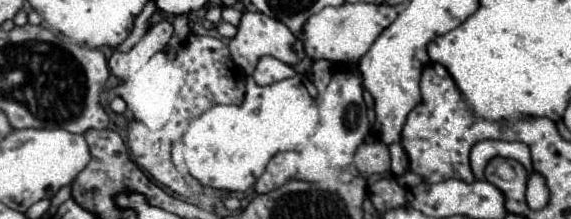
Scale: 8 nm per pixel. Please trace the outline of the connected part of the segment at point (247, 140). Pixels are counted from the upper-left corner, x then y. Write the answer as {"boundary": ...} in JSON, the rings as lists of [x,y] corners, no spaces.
{"boundary":[[[294,74],[270,86],[258,86],[253,77],[248,76],[245,85],[244,104],[210,108],[190,122],[182,138],[184,160],[190,174],[202,184],[224,192],[248,190],[274,154],[304,150],[316,130],[318,110],[312,102],[316,88],[308,76]]]}

